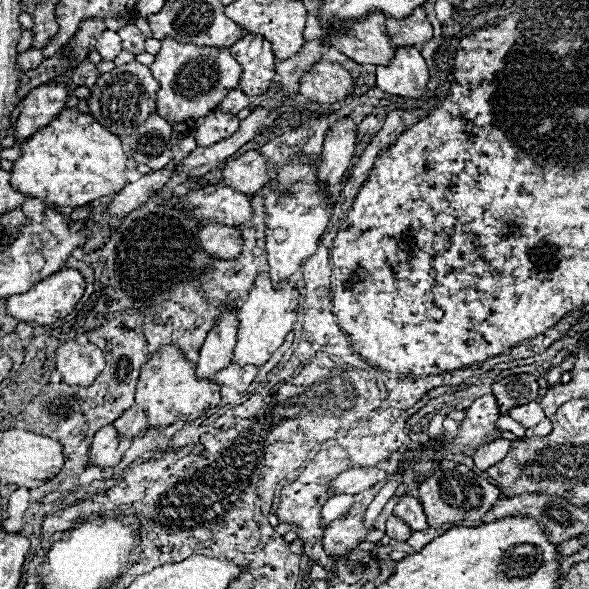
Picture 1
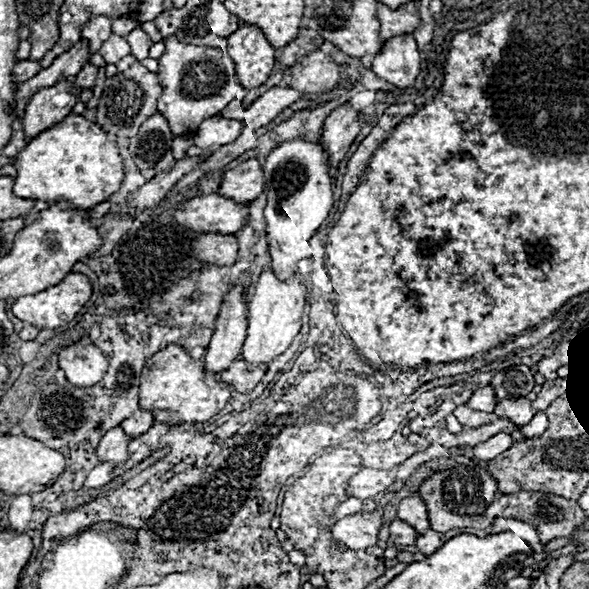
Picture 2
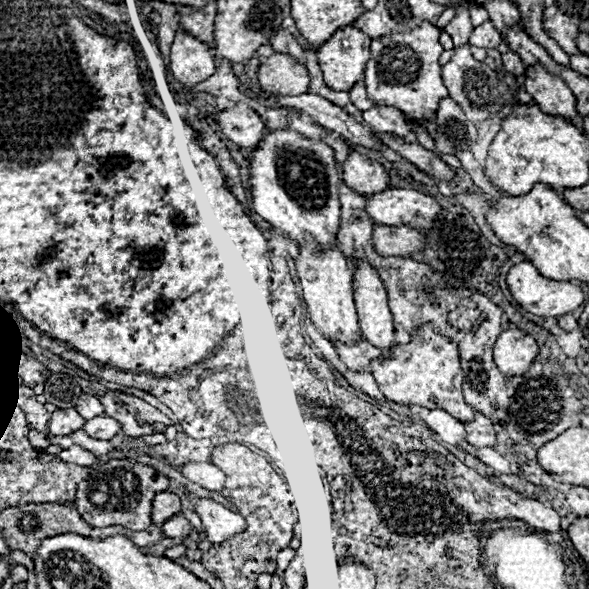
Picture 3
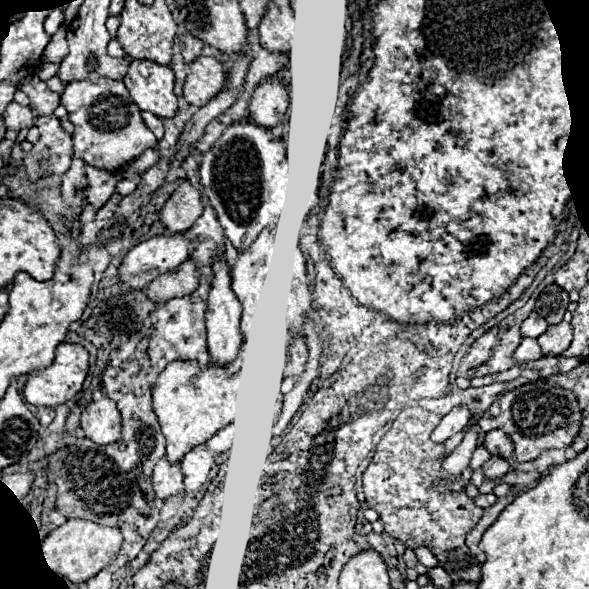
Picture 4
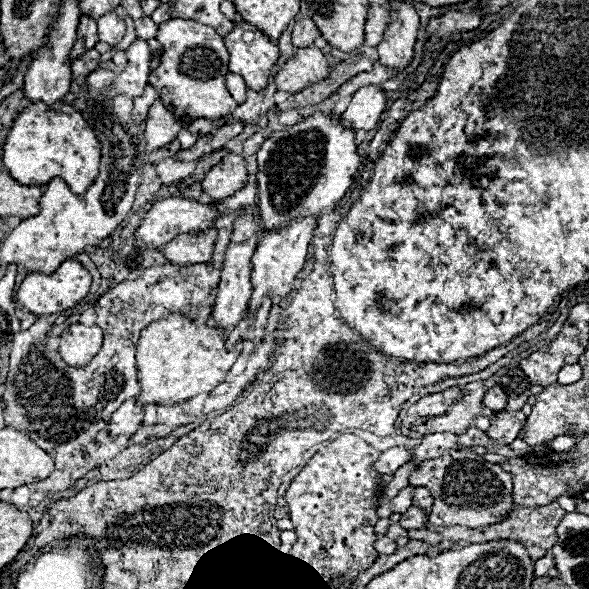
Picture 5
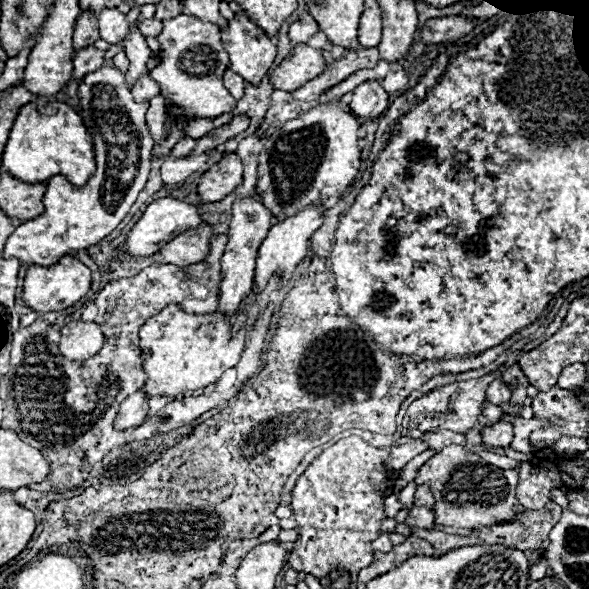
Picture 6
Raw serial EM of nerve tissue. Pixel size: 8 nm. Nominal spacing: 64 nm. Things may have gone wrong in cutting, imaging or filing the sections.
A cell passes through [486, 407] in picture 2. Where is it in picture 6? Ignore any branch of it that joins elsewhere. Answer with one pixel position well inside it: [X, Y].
[497, 393]

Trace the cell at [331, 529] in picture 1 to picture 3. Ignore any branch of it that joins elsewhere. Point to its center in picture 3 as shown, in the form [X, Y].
[220, 524]

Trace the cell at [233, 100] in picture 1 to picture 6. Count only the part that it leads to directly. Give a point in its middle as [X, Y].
[232, 81]

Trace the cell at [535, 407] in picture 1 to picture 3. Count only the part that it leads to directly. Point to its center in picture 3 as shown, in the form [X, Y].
[62, 422]

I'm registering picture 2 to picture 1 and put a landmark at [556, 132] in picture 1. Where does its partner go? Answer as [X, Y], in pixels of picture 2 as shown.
[552, 126]

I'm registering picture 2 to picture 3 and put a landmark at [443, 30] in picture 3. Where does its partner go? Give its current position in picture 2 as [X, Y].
[159, 39]

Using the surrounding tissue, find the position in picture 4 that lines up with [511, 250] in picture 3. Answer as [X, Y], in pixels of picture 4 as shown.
[73, 330]

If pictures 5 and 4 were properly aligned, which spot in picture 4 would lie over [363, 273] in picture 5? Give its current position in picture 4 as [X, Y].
[364, 252]

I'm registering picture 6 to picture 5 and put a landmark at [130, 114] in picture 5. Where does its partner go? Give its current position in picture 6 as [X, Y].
[130, 114]

